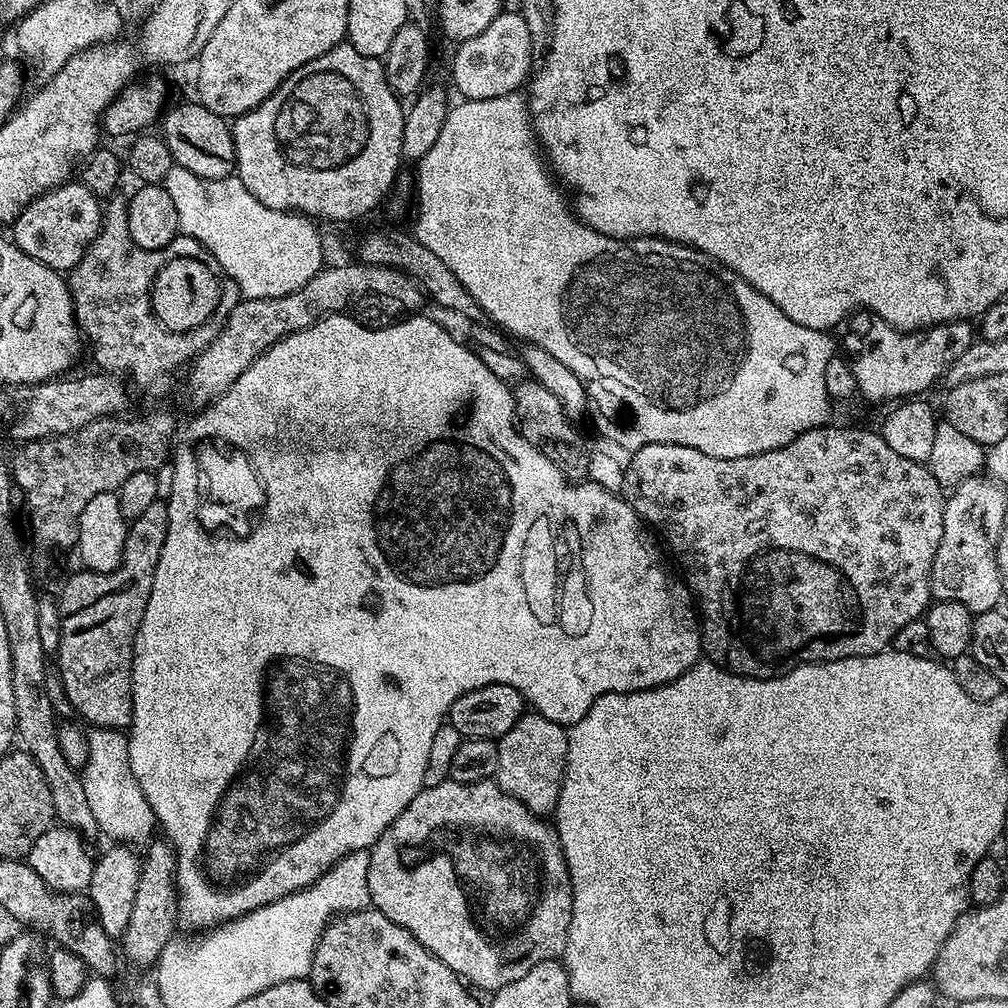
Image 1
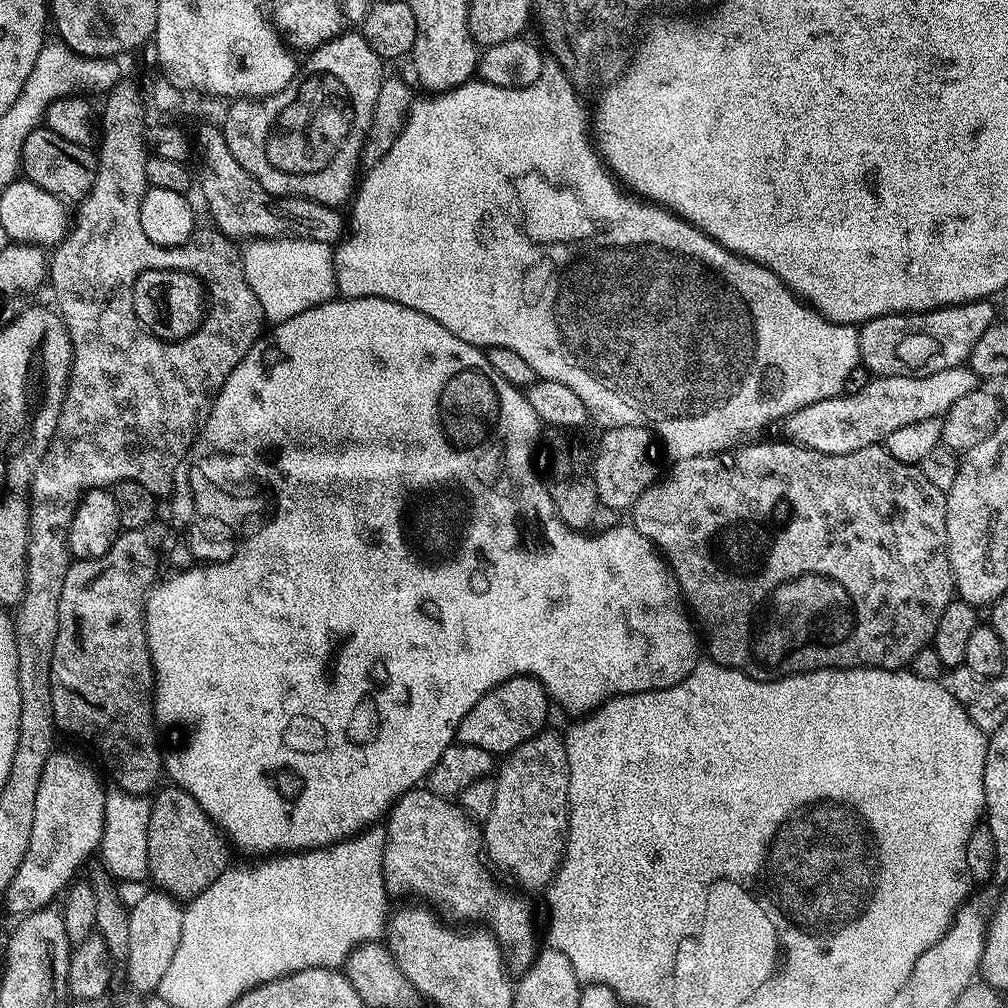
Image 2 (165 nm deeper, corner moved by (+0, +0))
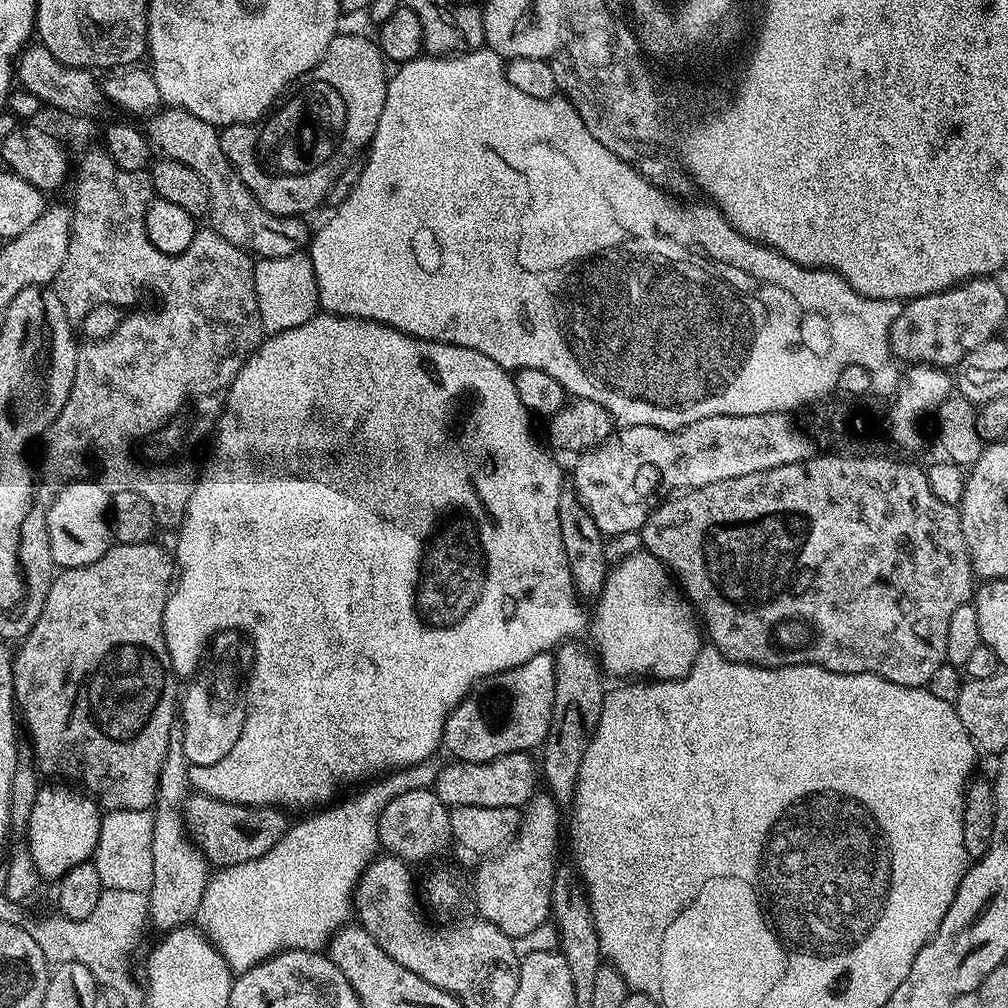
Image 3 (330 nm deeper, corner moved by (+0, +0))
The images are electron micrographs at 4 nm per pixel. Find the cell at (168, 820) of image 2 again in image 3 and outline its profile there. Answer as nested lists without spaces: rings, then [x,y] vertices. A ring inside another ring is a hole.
[[[203,794],[189,795],[182,805],[182,815],[192,843],[207,858],[209,865],[220,868],[262,858],[290,827],[290,820],[284,817],[287,815],[275,806],[231,804]]]

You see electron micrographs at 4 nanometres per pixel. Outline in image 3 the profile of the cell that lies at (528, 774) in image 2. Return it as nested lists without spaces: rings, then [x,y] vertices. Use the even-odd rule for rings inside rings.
[[[533,795],[522,809],[520,827],[515,836],[504,845],[503,849],[489,855],[476,868],[476,908],[479,919],[490,922],[502,930],[502,934],[510,937],[528,936],[538,926],[549,921],[552,915],[552,887],[556,881],[558,861],[556,855],[560,852],[560,812],[561,807],[551,795]]]

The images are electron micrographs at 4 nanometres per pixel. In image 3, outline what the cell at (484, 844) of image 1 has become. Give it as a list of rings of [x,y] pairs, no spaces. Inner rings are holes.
[[[415,788],[406,794],[398,794],[382,810],[378,822],[380,848],[385,853],[399,856],[405,862],[428,860],[450,844],[448,808],[436,796],[435,791]]]

